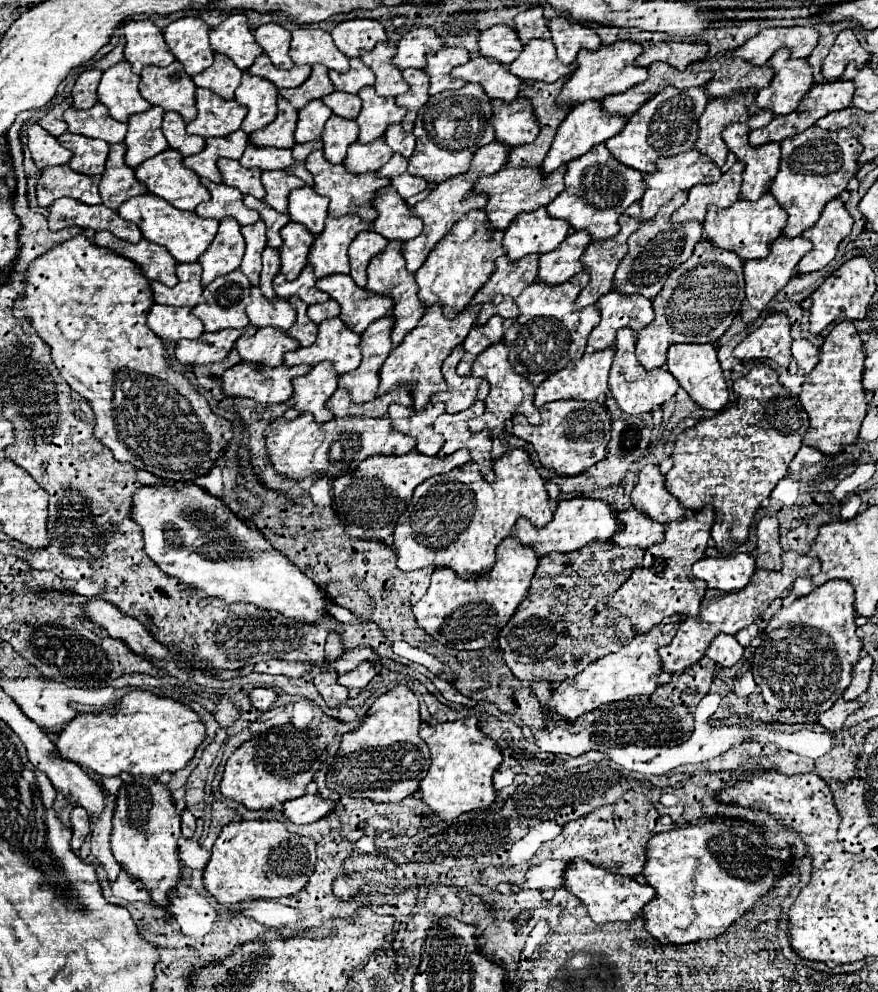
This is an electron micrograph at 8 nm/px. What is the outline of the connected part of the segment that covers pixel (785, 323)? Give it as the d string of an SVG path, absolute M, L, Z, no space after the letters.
M770 314L758 330L734 348L734 356L740 360L768 358L780 366L788 366L790 354L790 320L786 314Z

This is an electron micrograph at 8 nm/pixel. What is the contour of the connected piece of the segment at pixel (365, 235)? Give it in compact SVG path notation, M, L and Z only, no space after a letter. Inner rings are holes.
M364 230L352 240L348 248L350 276L360 288L366 286L366 266L374 256L382 254L386 246L388 246L388 240L382 240L382 236L378 236L374 230Z

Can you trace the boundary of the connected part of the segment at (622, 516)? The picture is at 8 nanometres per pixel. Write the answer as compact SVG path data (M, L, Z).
M630 508L618 514L618 522L622 524L622 530L614 534L612 542L618 546L638 546L638 548L650 548L654 544L660 544L664 540L664 526L650 520L646 514Z

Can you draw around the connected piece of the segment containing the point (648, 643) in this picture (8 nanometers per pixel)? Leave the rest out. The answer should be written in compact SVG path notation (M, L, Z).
M662 622L650 632L634 636L632 642L626 644L620 652L598 658L596 662L588 664L578 676L562 680L562 684L554 690L548 702L552 710L552 718L574 722L578 716L592 712L602 704L614 700L626 700L628 696L636 696L636 694L652 694L658 688L658 676L662 674L658 648L670 644L676 630L678 630L678 622Z

